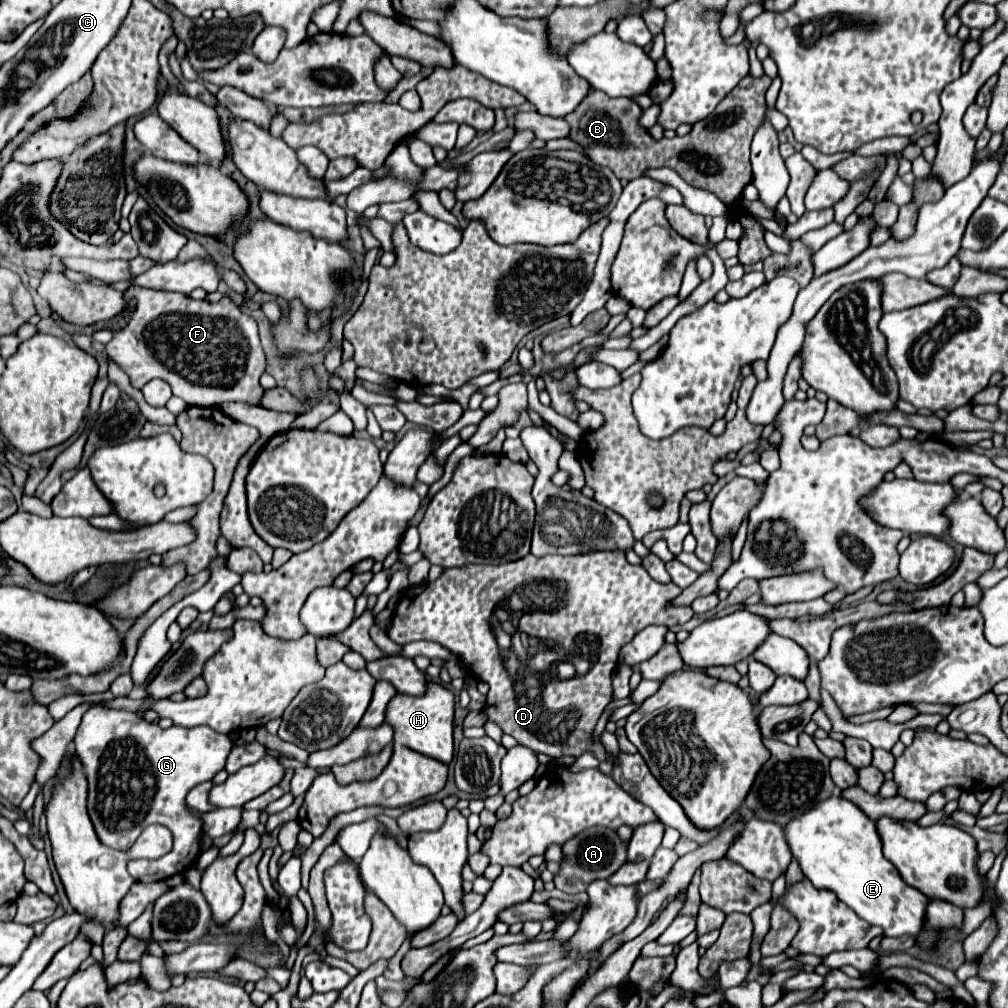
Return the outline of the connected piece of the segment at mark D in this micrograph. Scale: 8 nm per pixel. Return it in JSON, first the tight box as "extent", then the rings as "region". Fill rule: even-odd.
{"extent":[387,552,693,760],"region":[[[587,552],[577,556],[543,556],[535,558],[533,554],[527,554],[521,560],[489,566],[489,564],[475,564],[475,566],[461,566],[461,568],[445,568],[441,576],[435,582],[423,582],[417,586],[407,588],[393,612],[391,628],[387,630],[387,636],[395,644],[409,644],[413,640],[433,640],[449,648],[451,652],[457,652],[461,662],[465,664],[467,672],[471,672],[477,680],[483,680],[489,684],[485,712],[491,722],[499,724],[499,728],[505,734],[511,734],[519,744],[543,752],[551,758],[563,756],[581,756],[585,750],[593,750],[599,760],[605,760],[607,754],[601,744],[591,742],[591,732],[601,718],[605,706],[611,702],[611,674],[617,666],[617,656],[621,646],[631,642],[631,638],[641,632],[645,626],[661,624],[661,626],[677,626],[685,624],[693,618],[693,610],[689,606],[669,606],[669,602],[681,592],[679,586],[673,582],[659,584],[655,582],[643,566],[633,566],[627,562],[623,552]],[[523,590],[543,590],[543,606],[539,610],[523,612],[517,624],[517,630],[527,636],[513,636],[515,642],[511,648],[501,650],[495,634],[491,632],[491,614],[497,608],[497,604]],[[567,656],[577,656],[585,662],[591,662],[589,670],[585,674],[577,674],[569,680],[561,680],[557,676],[549,676],[549,670],[553,664],[567,660]],[[563,712],[563,720],[557,726],[551,726],[553,718]]]}

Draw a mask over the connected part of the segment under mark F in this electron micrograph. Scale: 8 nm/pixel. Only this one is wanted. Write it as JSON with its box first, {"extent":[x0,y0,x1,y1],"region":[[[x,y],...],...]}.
{"extent":[93,286,265,406],"region":[[[129,286],[125,292],[125,302],[135,300],[135,310],[125,304],[125,310],[107,322],[93,324],[95,328],[107,328],[107,324],[129,318],[123,328],[113,330],[113,340],[107,344],[107,354],[129,374],[133,388],[141,390],[149,380],[161,378],[171,384],[173,394],[183,398],[189,406],[221,406],[223,402],[247,402],[259,404],[263,388],[259,384],[261,374],[265,372],[265,354],[257,336],[257,322],[243,314],[229,298],[223,298],[219,304],[207,300],[193,300],[179,292],[159,292],[143,286]]]}

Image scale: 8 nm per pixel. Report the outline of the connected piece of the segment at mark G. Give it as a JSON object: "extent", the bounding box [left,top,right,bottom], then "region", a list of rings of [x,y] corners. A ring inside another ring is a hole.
{"extent":[73,706,233,882],"region":[[[93,706],[83,714],[81,726],[73,742],[89,780],[89,804],[87,804],[89,818],[95,826],[99,840],[105,846],[115,850],[127,850],[139,838],[141,830],[149,824],[161,824],[173,832],[173,848],[167,856],[161,856],[159,860],[129,862],[129,874],[133,876],[133,880],[137,882],[167,880],[169,876],[181,874],[189,866],[189,858],[191,858],[191,864],[197,860],[197,856],[201,854],[201,844],[199,844],[201,820],[197,820],[187,810],[185,796],[195,784],[203,780],[211,780],[219,770],[223,770],[229,750],[233,748],[233,742],[229,740],[229,736],[219,734],[209,726],[195,726],[195,728],[171,726],[163,730],[159,724],[145,722],[137,714],[123,712],[123,710],[109,710],[105,706]]]}

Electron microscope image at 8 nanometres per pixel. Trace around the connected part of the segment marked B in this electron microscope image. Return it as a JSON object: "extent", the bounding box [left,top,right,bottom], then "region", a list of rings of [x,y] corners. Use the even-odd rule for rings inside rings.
{"extent":[565,76,769,212],"region":[[[745,76],[743,82],[737,84],[723,98],[723,102],[719,102],[711,116],[699,120],[687,136],[675,136],[671,140],[655,140],[649,130],[639,124],[643,110],[631,98],[609,98],[607,94],[593,90],[565,118],[565,122],[571,126],[569,140],[577,142],[585,156],[589,156],[593,162],[609,166],[615,176],[619,176],[619,180],[633,180],[643,176],[649,168],[667,166],[675,170],[685,182],[717,194],[729,208],[733,208],[731,212],[737,212],[741,192],[751,182],[751,138],[763,124],[763,110],[767,108],[765,92],[769,84],[769,76]],[[725,138],[731,144],[725,146]]]}

